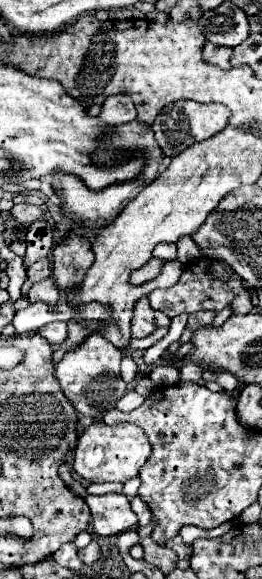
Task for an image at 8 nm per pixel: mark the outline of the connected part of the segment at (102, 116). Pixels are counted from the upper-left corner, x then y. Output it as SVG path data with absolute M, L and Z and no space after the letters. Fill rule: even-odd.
M113 95L107 97L103 103L103 109L99 113L99 121L107 123L107 125L121 125L121 123L129 123L137 117L137 111L133 107L131 97L127 95Z

